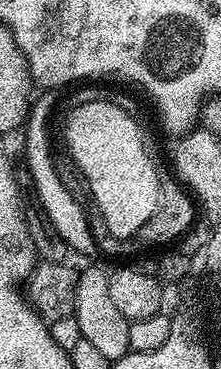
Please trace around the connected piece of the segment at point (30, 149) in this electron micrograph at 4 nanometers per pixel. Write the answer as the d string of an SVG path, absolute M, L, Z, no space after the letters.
M54 89L41 90L31 102L29 117L24 124L24 169L32 177L33 187L39 194L40 203L48 214L49 221L55 226L57 233L68 242L71 252L84 257L92 256L98 250L98 244L92 237L91 227L81 205L76 201L64 185L61 184L59 174L54 165L54 151L50 149L48 137L48 119L58 101L59 92Z

